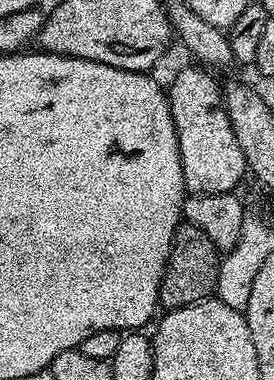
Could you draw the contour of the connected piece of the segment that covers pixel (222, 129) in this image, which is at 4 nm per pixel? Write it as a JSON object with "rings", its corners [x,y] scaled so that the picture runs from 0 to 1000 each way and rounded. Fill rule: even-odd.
{"rings":[[[693,168],[639,195],[624,216],[624,237],[606,239],[624,271],[624,303],[639,345],[653,361],[661,400],[661,442],[668,484],[697,511],[836,511],[869,503],[872,476],[905,455],[901,424],[880,400],[880,379],[865,379],[865,358],[850,358],[850,337],[836,326],[828,287],[814,282],[814,253],[803,218],[785,218],[781,192],[759,189],[737,171]]]}

